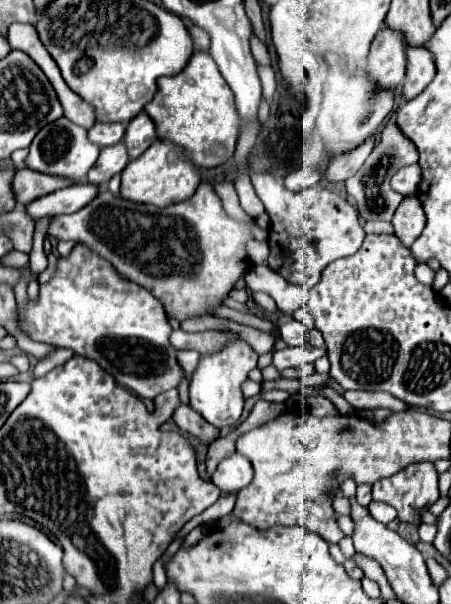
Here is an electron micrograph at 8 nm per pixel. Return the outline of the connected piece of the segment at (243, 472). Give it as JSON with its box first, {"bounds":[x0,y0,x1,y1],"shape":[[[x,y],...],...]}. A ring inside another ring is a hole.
{"bounds":[213,451,253,493],"shape":[[[239,451],[231,453],[225,457],[213,475],[213,483],[223,491],[223,493],[237,493],[243,487],[247,487],[253,479],[253,467],[247,457],[243,457]]]}

